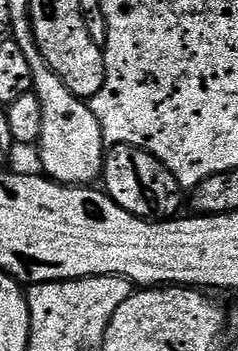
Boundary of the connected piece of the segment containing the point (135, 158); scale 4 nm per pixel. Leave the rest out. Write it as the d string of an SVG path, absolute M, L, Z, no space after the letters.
M114 147L106 154L103 187L120 207L140 219L164 221L180 212L183 189L177 178L141 147Z

